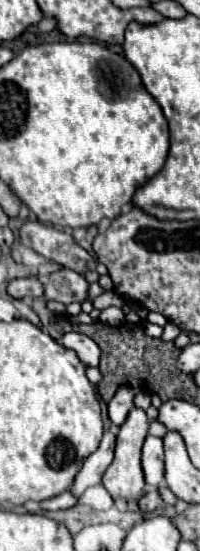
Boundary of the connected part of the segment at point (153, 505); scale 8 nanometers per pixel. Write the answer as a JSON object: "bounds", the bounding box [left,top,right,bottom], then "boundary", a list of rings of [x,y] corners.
{"bounds":[139,488,161,512],"boundary":[[[149,488],[147,494],[139,500],[139,508],[141,508],[141,512],[153,512],[153,510],[159,508],[159,504],[161,504],[161,496],[159,496],[157,488]]]}

